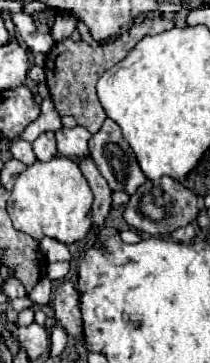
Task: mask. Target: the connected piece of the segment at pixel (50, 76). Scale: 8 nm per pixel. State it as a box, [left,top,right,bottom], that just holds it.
[45,16,173,134]

